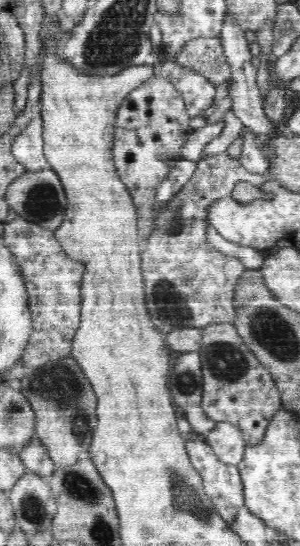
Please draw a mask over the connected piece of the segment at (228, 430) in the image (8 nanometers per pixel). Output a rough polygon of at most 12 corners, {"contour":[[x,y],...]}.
{"contour":[[228,422],[203,436],[216,457],[231,466],[248,446]]}

